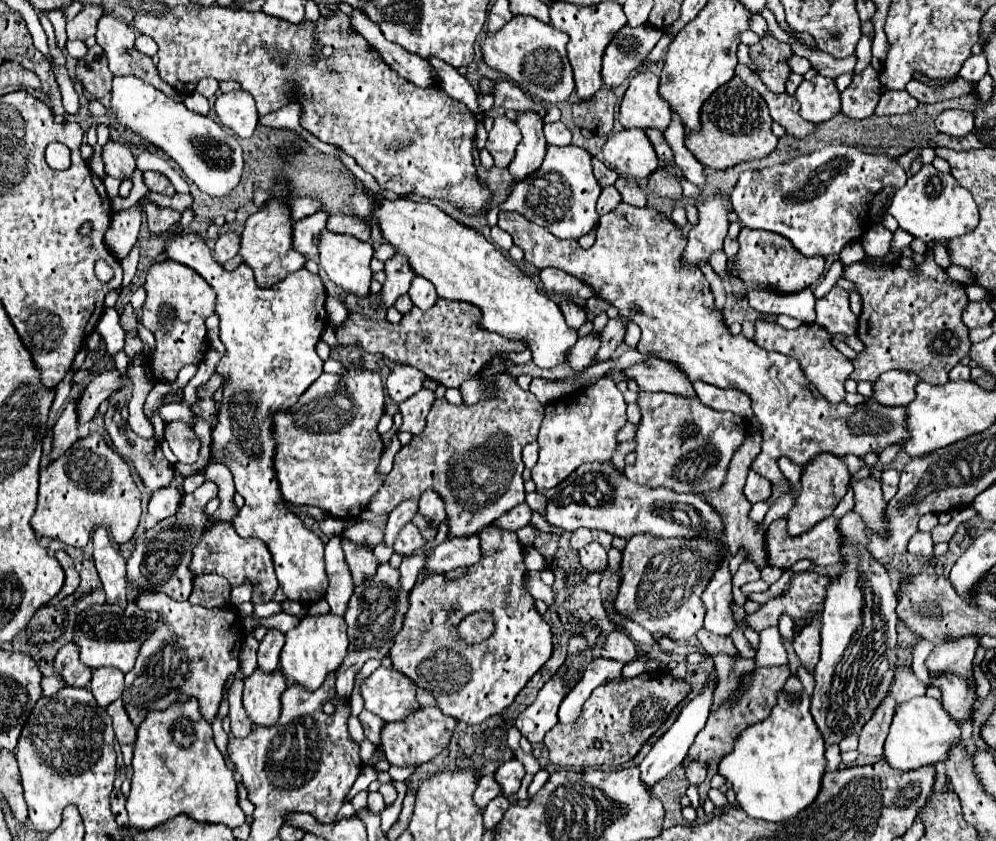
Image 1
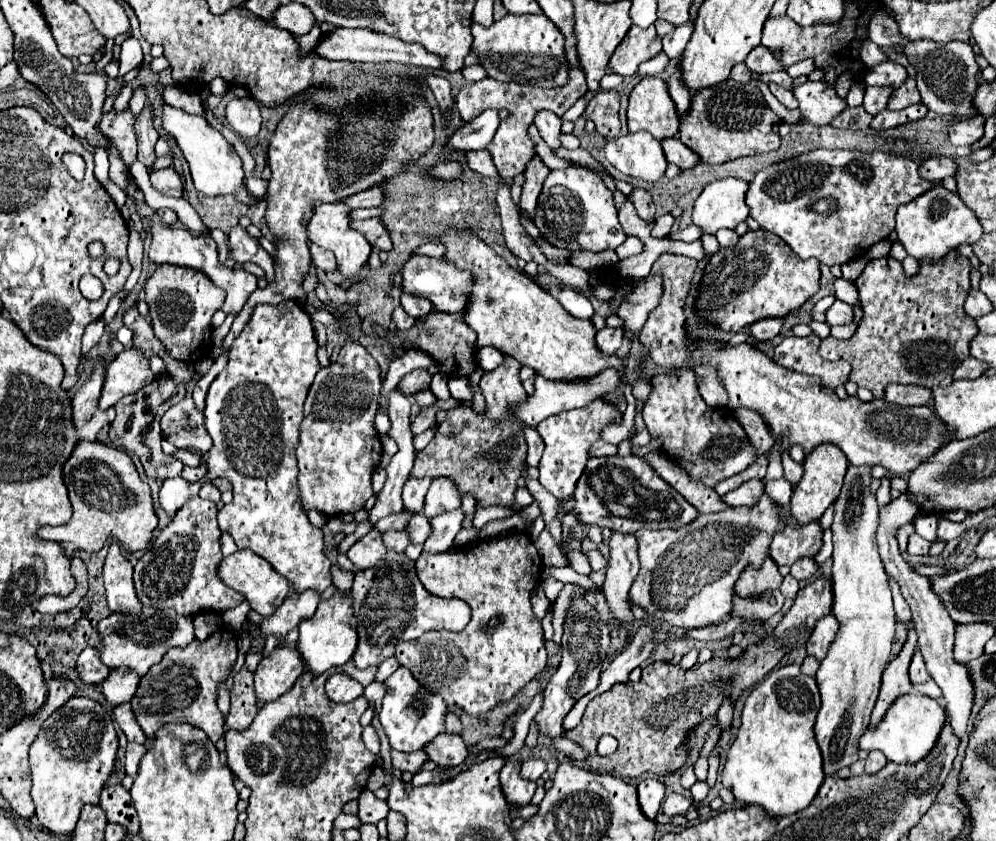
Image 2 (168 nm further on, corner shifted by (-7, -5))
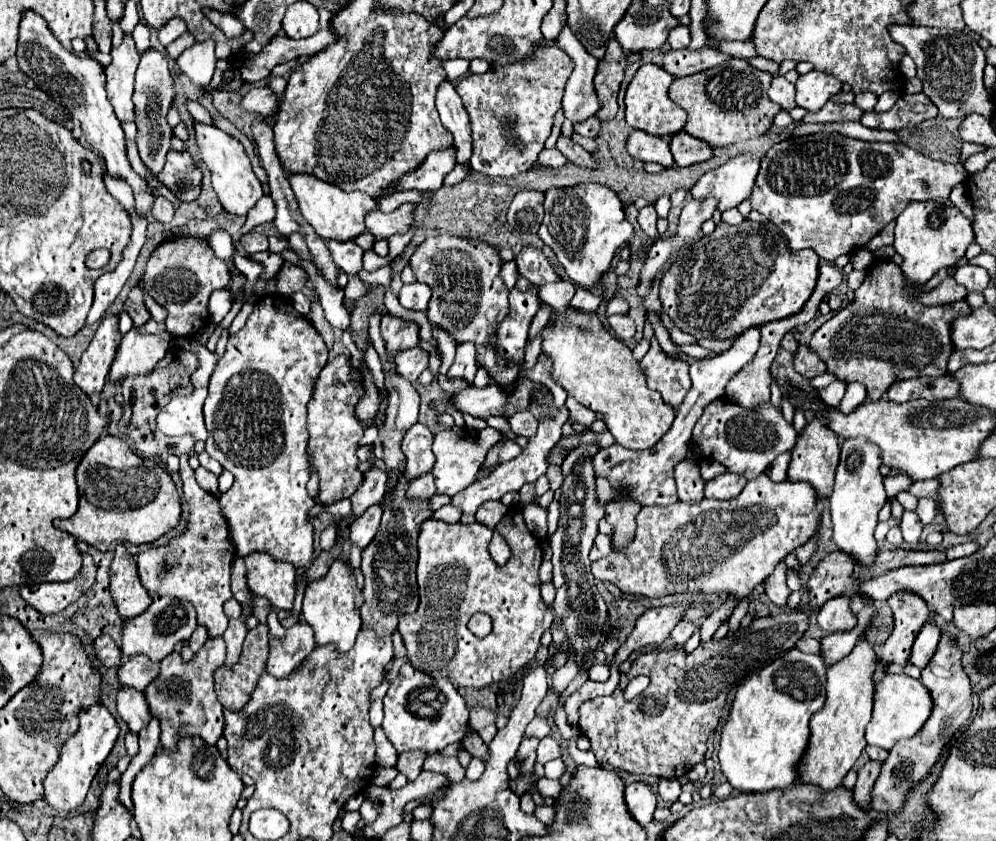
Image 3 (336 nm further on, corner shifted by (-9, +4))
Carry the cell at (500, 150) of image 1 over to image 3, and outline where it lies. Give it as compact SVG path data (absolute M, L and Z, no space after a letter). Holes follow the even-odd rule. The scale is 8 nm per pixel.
M543 45L531 57L511 65L493 65L483 75L467 73L455 89L471 117L475 139L471 169L491 177L515 177L535 167L543 143L551 135L555 113L561 109L563 89L571 71L573 61L563 49Z

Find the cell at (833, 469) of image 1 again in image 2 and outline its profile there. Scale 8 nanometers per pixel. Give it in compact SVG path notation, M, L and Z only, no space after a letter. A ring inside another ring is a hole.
M821 444L821 448L817 448L817 452L813 452L805 458L803 478L791 496L791 514L799 526L807 526L809 522L821 518L823 512L839 498L847 468L849 468L847 456L839 448L833 448L833 444Z

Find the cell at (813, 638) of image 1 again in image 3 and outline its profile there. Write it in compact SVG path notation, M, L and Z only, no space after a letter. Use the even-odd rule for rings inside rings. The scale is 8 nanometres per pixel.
M835 597L827 601L817 615L819 627L827 633L851 631L857 625L857 617L849 605L851 605L851 597Z

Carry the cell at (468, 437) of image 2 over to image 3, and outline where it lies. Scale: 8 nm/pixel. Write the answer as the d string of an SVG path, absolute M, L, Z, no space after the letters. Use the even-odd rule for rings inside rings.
M531 285L525 291L513 287L509 293L509 303L511 303L511 313L501 323L497 333L497 351L501 357L509 357L511 361L521 361L529 337L529 325L541 305L539 287Z

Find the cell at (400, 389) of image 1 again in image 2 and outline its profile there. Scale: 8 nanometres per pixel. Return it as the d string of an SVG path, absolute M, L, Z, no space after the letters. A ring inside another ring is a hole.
M413 370L409 374L405 374L397 386L397 390L403 394L403 396L415 396L417 392L421 390L429 390L429 384L431 384L431 374L427 370Z

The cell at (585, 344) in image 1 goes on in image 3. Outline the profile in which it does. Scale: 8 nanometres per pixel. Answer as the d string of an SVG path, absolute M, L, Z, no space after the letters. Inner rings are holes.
M611 315L609 325L611 325L613 333L623 341L627 341L635 335L635 321L629 315Z

